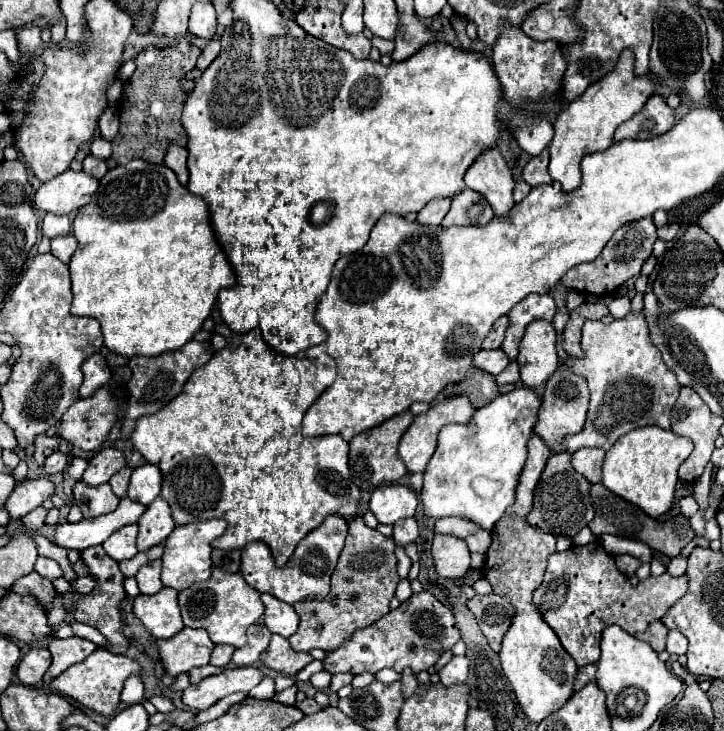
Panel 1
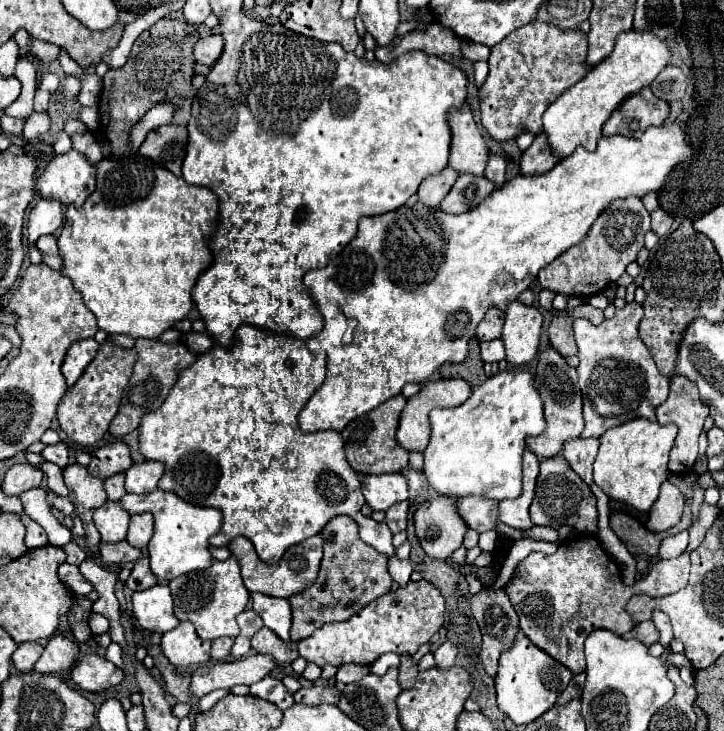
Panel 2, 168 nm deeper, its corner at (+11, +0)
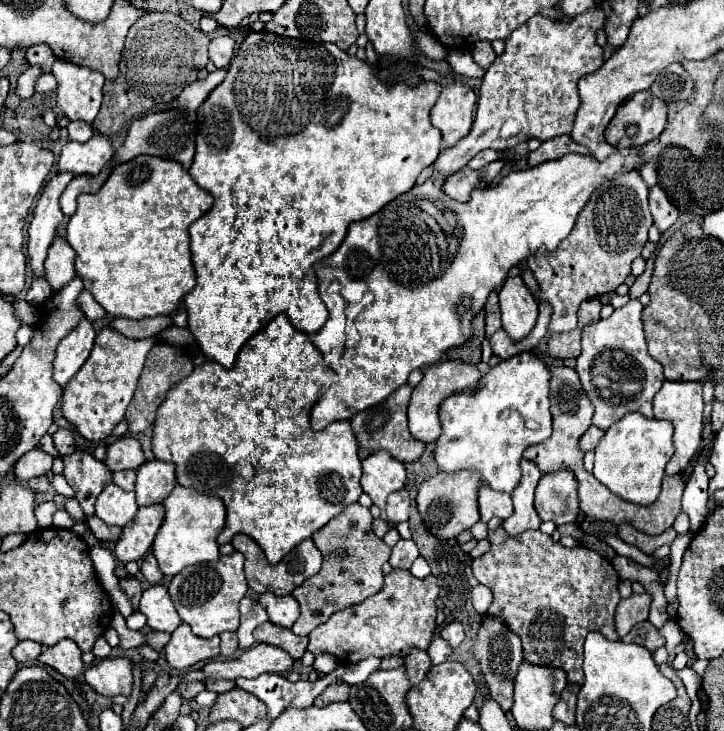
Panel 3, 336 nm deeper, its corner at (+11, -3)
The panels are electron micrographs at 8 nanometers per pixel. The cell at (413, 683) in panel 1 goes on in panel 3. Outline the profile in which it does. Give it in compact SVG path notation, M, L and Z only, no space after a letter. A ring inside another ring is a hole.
M413 649L407 657L405 657L405 667L407 667L407 677L413 685L419 685L419 681L427 675L429 667L431 667L431 657L427 651L423 649Z

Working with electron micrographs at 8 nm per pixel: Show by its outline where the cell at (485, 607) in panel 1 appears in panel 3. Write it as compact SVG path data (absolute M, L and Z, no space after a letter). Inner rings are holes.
M485 615L483 625L479 629L477 643L475 643L475 657L481 663L481 671L485 675L485 683L489 685L489 695L509 715L509 711L513 707L513 677L517 675L517 669L523 663L521 639L513 631L509 631L505 625L501 625L501 619Z

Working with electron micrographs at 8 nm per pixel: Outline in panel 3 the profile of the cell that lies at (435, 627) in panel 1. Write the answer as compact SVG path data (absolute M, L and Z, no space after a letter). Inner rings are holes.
M393 569L385 575L385 585L373 597L365 601L345 607L327 623L319 625L309 633L309 651L313 655L331 653L341 663L357 663L369 655L389 657L399 655L405 657L413 647L427 649L433 633L435 633L435 599L439 595L439 585L433 575L425 579L415 579L407 569Z

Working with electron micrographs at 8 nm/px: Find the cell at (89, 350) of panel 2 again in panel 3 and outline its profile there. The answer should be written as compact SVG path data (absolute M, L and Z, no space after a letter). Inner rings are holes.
M87 317L81 319L81 325L71 329L55 351L55 381L65 387L67 381L81 369L87 361L95 341L95 329Z

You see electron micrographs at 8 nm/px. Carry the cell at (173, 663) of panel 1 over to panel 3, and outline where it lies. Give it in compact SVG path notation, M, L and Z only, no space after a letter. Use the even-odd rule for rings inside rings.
M181 623L179 629L173 631L171 641L165 645L165 653L173 669L185 671L199 661L219 657L219 635L203 639L193 635L187 623Z

